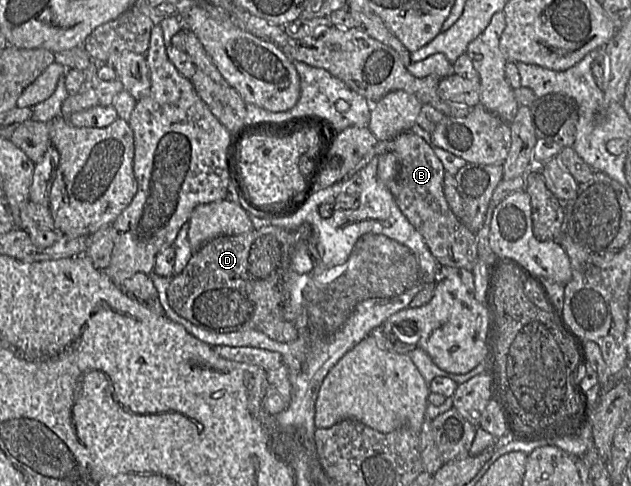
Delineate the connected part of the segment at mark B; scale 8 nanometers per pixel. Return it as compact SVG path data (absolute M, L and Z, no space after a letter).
M409 131L389 141L389 152L397 157L400 164L399 193L394 198L401 212L422 235L439 266L472 272L478 261L475 233L455 216L447 203L443 190L445 169L435 155L434 147L418 133Z

